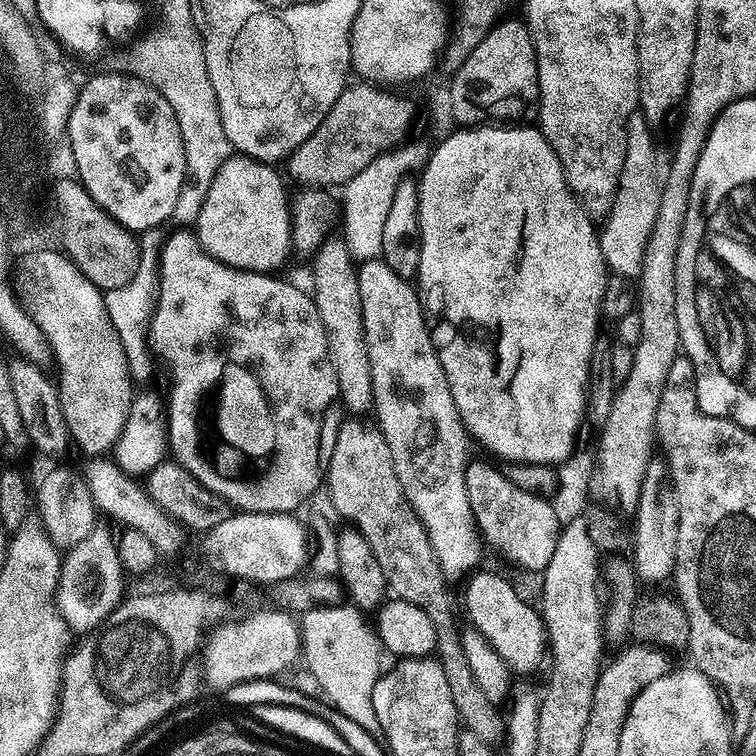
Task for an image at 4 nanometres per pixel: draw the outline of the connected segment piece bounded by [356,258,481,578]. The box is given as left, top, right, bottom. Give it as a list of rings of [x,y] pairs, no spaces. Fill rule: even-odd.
[[[383,258],[363,261],[357,267],[356,277],[362,298],[366,350],[370,358],[372,408],[374,413],[376,412],[374,420],[386,438],[386,446],[390,446],[390,454],[394,454],[394,472],[398,474],[398,482],[402,482],[402,490],[410,506],[414,506],[418,518],[424,524],[426,534],[430,538],[430,546],[434,546],[434,554],[445,577],[453,578],[452,576],[458,575],[459,572],[471,573],[479,565],[476,563],[480,560],[481,541],[472,537],[472,511],[466,498],[464,467],[470,459],[470,437],[454,406],[454,398],[450,394],[442,362],[436,353],[432,334],[428,331],[421,293],[409,281],[394,274],[394,270],[386,266]]]

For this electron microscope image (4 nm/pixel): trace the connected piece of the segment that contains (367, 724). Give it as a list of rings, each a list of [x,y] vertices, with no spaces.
[[[336,603],[315,605],[301,613],[298,623],[302,660],[317,687],[315,697],[376,734],[380,727],[374,712],[373,690],[383,673],[391,668],[392,658],[371,625],[363,623],[365,615],[355,605]]]

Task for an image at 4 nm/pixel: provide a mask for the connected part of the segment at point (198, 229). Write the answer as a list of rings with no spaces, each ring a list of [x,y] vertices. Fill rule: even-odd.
[[[233,154],[229,156],[228,161],[226,161],[226,163],[224,163],[222,167],[220,167],[220,169],[218,170],[218,174],[214,174],[214,178],[210,182],[210,190],[206,190],[206,198],[202,202],[202,210],[200,211],[200,213],[198,214],[198,218],[196,219],[196,222],[194,225],[194,231],[195,231],[196,237],[200,239],[201,248],[203,248],[205,252],[209,252],[211,256],[214,257],[216,260],[221,260],[223,264],[228,264],[232,268],[241,268],[242,270],[246,270],[247,272],[262,272],[265,274],[276,274],[281,271],[279,268],[282,267],[283,264],[287,262],[288,255],[290,254],[293,255],[294,249],[292,246],[292,221],[294,219],[294,216],[293,216],[293,213],[292,214],[288,213],[288,196],[286,193],[284,193],[285,181],[282,179],[282,176],[281,176],[282,181],[280,181],[279,174],[276,173],[275,170],[272,168],[275,168],[275,167],[273,167],[271,163],[265,162],[263,160],[252,160],[249,158],[249,156]]]

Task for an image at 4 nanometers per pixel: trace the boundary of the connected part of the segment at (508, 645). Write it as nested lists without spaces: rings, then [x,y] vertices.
[[[476,570],[467,577],[468,589],[464,592],[464,608],[468,611],[471,627],[476,628],[498,650],[498,654],[515,673],[532,672],[546,660],[546,633],[537,613],[528,609],[527,604],[516,594],[515,590],[496,572],[480,572]]]

